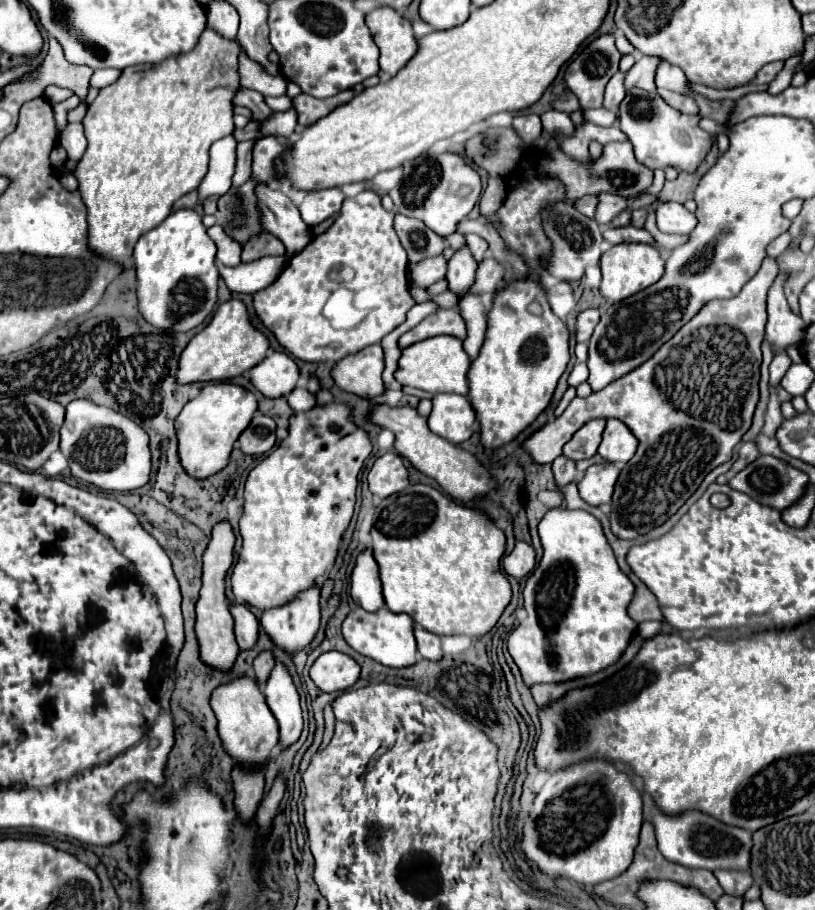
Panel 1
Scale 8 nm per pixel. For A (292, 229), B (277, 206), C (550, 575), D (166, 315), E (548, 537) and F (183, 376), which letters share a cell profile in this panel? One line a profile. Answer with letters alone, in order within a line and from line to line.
A B
C E
D
F

